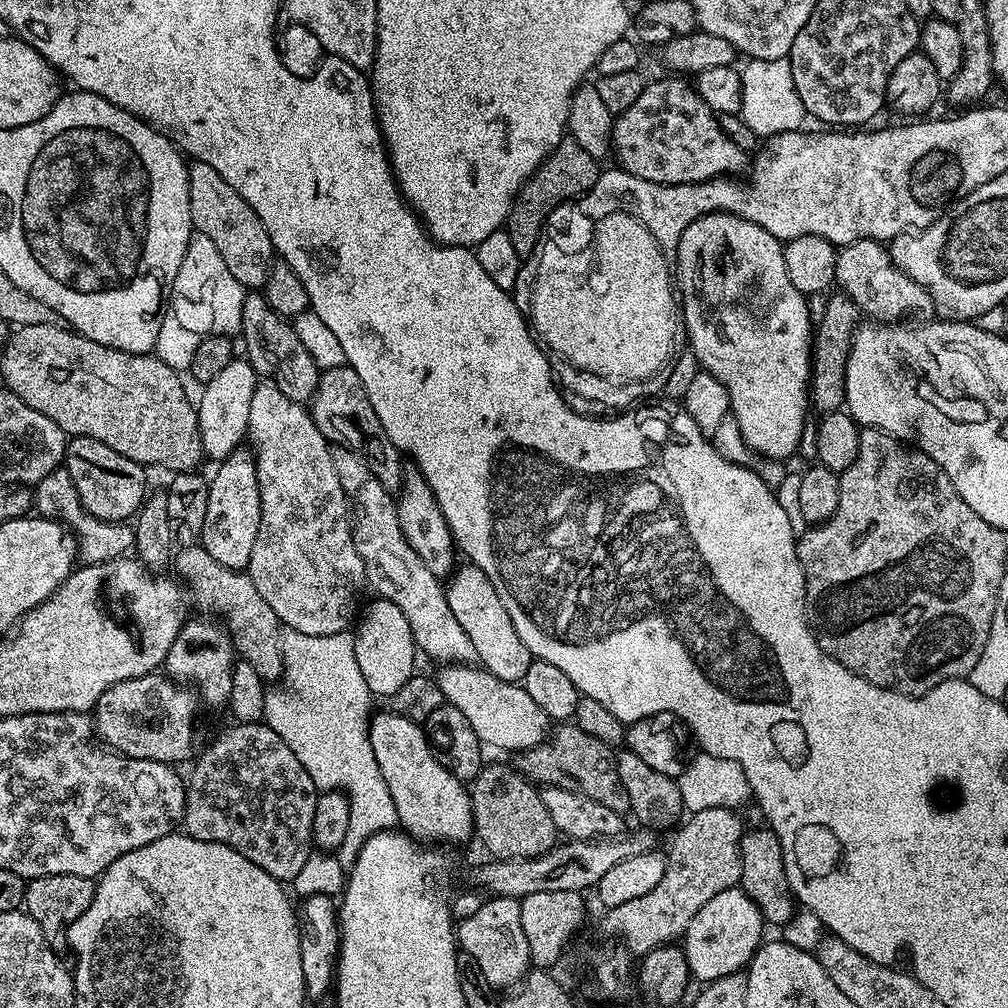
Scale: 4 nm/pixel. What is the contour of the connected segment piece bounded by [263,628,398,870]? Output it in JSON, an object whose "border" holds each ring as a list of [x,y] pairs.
{"border":[[[293,628],[287,629],[282,635],[282,683],[265,691],[263,719],[263,723],[269,724],[274,734],[278,734],[278,738],[282,738],[282,742],[286,742],[290,750],[294,750],[294,758],[298,758],[298,762],[306,766],[306,774],[314,778],[316,789],[320,792],[342,790],[347,796],[350,802],[350,826],[346,826],[346,838],[342,838],[342,846],[336,852],[339,864],[346,870],[357,860],[357,854],[368,839],[379,832],[395,829],[398,824],[394,798],[390,798],[390,789],[382,778],[382,770],[378,770],[378,761],[374,758],[374,750],[370,746],[368,722],[373,711],[374,695],[367,688],[362,671],[358,668],[354,644],[353,633],[348,630],[319,636],[302,634]]]}

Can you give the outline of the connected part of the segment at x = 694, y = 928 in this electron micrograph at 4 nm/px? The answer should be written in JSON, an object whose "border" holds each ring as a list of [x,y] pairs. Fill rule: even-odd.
{"border":[[[737,886],[722,890],[722,894],[714,894],[714,898],[710,898],[710,902],[706,902],[706,906],[702,906],[694,918],[690,918],[690,926],[682,937],[691,979],[707,982],[744,972],[765,939],[764,928],[764,916],[743,888]]]}

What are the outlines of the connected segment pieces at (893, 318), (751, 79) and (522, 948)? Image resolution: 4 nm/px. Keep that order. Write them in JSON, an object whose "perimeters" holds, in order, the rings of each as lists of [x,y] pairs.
{"perimeters":[[[[859,240],[843,245],[836,253],[836,279],[839,291],[855,302],[869,321],[891,326],[897,322],[928,322],[936,316],[930,294],[892,261],[889,249],[878,240]]],[[[787,58],[782,60],[749,59],[740,72],[742,98],[739,117],[754,130],[758,138],[777,136],[783,132],[798,132],[805,127],[806,113],[798,90],[794,90],[794,70]]],[[[494,896],[485,899],[484,905],[474,910],[474,914],[459,921],[455,934],[463,955],[474,958],[480,976],[493,989],[511,989],[528,975],[532,959],[526,934],[522,931],[520,901],[517,897]]]]}

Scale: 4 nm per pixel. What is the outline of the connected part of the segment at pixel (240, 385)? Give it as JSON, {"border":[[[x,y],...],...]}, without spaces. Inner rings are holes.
{"border":[[[234,358],[221,370],[209,384],[203,385],[204,392],[198,399],[196,417],[200,427],[200,441],[204,447],[205,457],[212,462],[226,459],[234,447],[232,436],[248,435],[250,420],[250,398],[258,383],[256,372],[247,359]]]}

